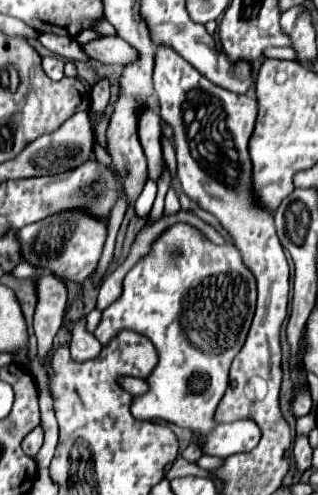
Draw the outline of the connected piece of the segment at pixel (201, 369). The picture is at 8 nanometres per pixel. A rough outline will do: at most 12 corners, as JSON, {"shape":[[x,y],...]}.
{"shape":[[187,224],[125,276],[95,330],[129,328],[159,364],[131,414],[227,458],[251,420],[215,424],[255,314],[235,246]]}

